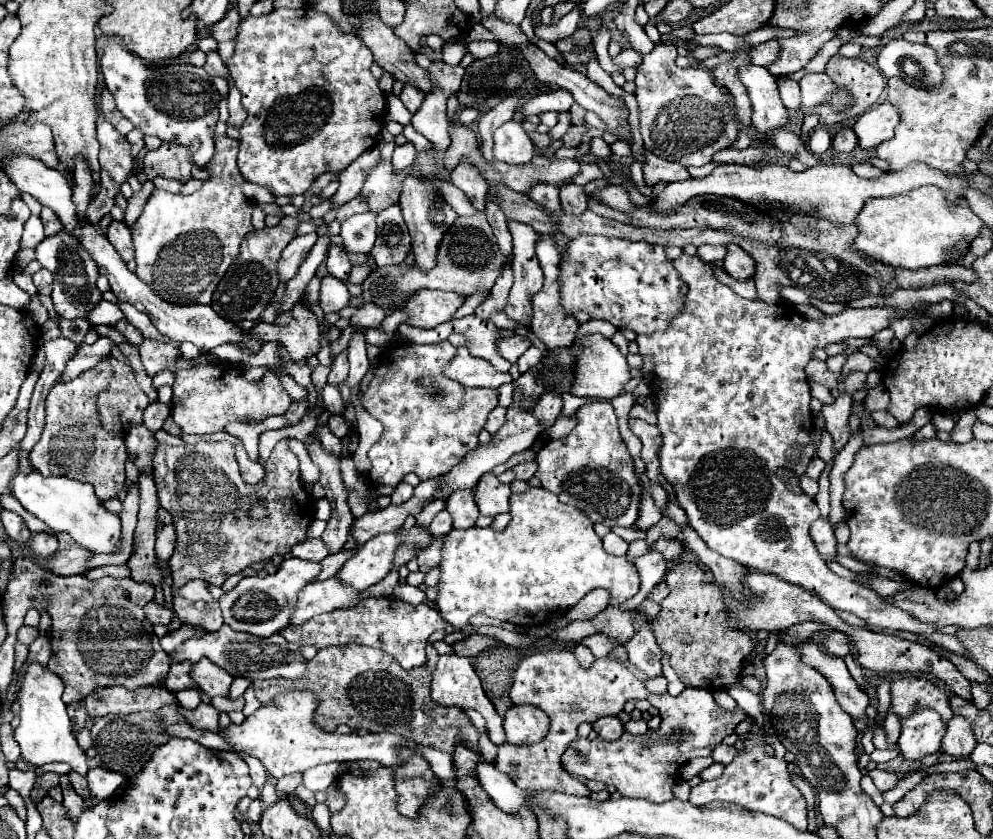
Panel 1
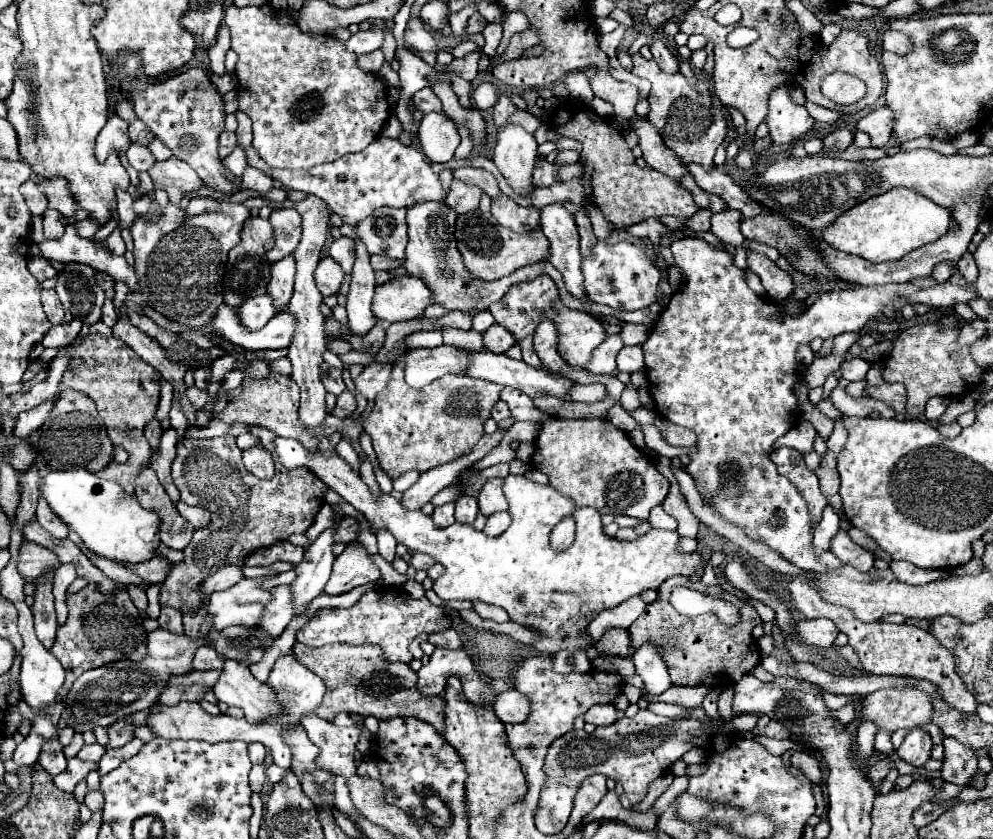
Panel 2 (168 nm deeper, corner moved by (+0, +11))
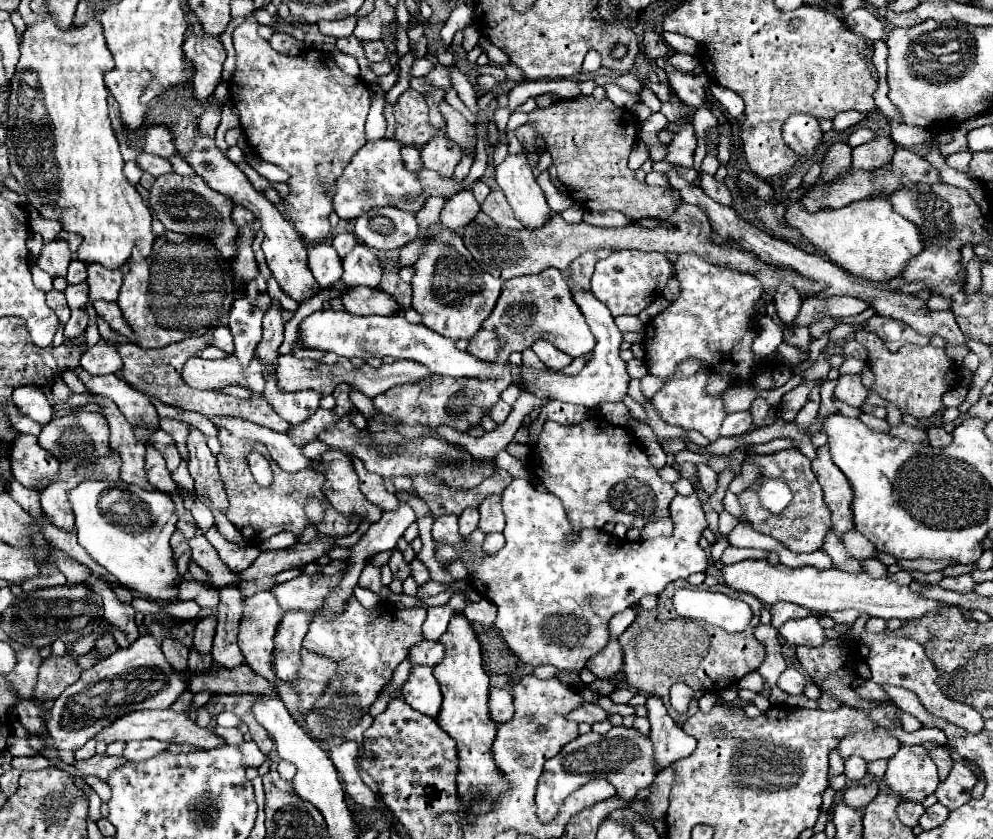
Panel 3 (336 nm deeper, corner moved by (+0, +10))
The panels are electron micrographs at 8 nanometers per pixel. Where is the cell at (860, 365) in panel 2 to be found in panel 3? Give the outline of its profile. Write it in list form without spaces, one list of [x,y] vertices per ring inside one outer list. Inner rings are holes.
[[[844,374],[838,378],[838,386],[834,390],[834,398],[842,400],[854,408],[860,408],[866,400],[868,390],[860,384],[860,376],[858,374]]]

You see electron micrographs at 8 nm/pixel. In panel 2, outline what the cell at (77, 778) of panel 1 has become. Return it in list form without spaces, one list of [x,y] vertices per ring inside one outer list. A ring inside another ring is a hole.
[[[90,791],[88,795],[86,795],[86,807],[94,813],[94,811],[102,811],[102,803],[104,803],[104,799],[102,799],[102,793],[100,791]]]

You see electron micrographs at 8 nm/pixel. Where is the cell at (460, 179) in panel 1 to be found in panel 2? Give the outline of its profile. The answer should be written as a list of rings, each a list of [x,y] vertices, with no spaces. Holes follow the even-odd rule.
[[[454,179],[454,181],[452,181],[452,187],[450,187],[450,193],[446,195],[444,203],[446,203],[452,211],[456,211],[458,215],[462,215],[462,213],[468,213],[468,211],[478,209],[480,195],[482,195],[482,189],[472,187],[472,185],[466,185],[466,183]]]

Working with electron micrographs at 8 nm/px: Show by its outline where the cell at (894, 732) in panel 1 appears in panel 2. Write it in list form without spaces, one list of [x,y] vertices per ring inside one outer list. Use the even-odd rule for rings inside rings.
[[[880,731],[875,737],[875,750],[882,751],[884,755],[892,755],[892,753],[894,753],[894,747],[892,747],[891,735],[892,733],[884,733],[884,731]]]

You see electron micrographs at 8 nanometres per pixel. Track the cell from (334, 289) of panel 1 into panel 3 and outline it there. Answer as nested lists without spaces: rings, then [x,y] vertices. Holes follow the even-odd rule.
[[[328,242],[316,244],[308,250],[308,266],[320,288],[330,288],[342,278],[340,256]]]

